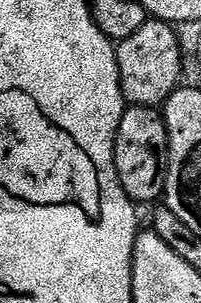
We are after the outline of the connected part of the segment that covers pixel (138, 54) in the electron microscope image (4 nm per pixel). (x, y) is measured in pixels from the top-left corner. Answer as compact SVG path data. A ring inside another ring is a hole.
M146 19L135 35L117 45L119 79L126 106L157 109L182 84L181 41L173 29L176 28L168 21Z

